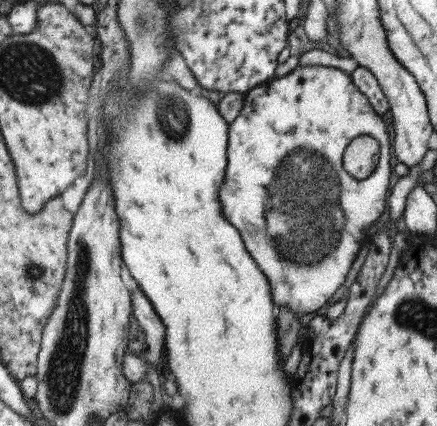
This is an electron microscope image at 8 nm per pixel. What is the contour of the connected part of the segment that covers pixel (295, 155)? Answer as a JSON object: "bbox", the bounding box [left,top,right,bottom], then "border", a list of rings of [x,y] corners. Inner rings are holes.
{"bbox":[219,63,393,315],"border":[[[296,63],[295,69],[286,76],[282,78],[274,77],[270,81],[263,82],[252,90],[245,92],[243,101],[240,114],[228,128],[227,167],[219,197],[223,217],[234,225],[234,228],[238,229],[248,254],[266,275],[267,281],[270,283],[272,300],[277,308],[285,306],[291,312],[300,315],[316,312],[323,308],[322,306],[334,296],[339,288],[344,286],[348,271],[354,264],[354,260],[356,260],[364,243],[369,240],[368,229],[382,216],[384,208],[386,208],[388,190],[390,190],[390,177],[393,172],[390,165],[390,160],[392,160],[390,136],[386,130],[386,123],[384,123],[382,116],[374,110],[366,96],[358,90],[347,72],[333,66],[322,66],[319,63],[316,66],[311,64],[301,66],[301,64]],[[360,136],[370,136],[376,139],[380,150],[378,164],[369,178],[366,179],[353,178],[343,167],[346,146],[350,144],[351,140]]]}

